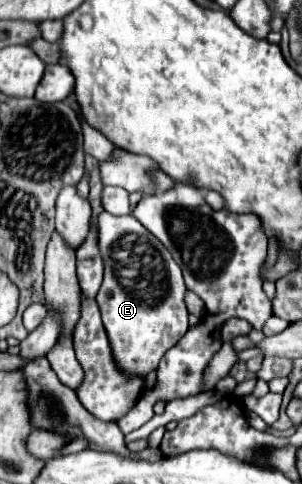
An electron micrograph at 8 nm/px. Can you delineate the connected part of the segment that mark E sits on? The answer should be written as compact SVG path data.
M103 211L97 217L97 229L99 229L99 251L105 263L105 277L101 283L101 289L97 293L97 305L101 309L103 325L107 329L109 341L113 345L113 353L117 357L117 365L129 373L147 375L151 369L155 369L161 361L161 357L179 343L179 339L189 329L189 313L185 305L185 283L181 275L181 267L173 261L171 253L153 237L133 215L115 217L107 211Z

